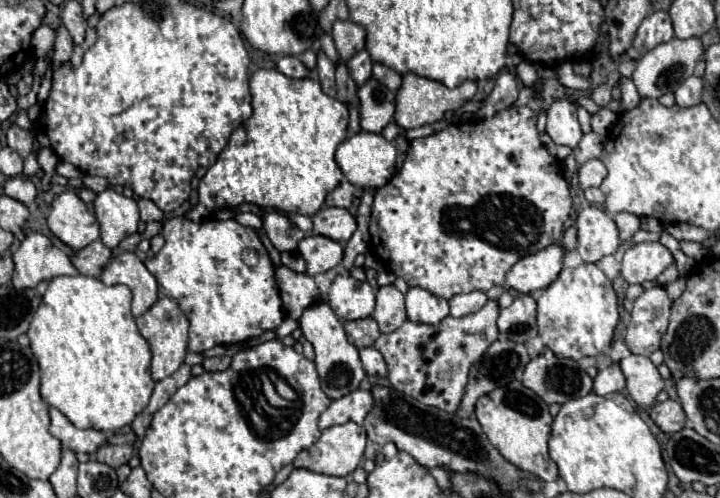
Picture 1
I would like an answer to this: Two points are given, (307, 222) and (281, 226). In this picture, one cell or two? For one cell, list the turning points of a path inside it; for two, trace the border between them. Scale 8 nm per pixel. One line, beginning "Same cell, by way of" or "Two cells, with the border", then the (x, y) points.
Two cells, with the border (287, 214), (287, 217), (295, 225), (297, 225), (297, 227), (299, 227), (301, 231), (304, 231), (306, 234)

